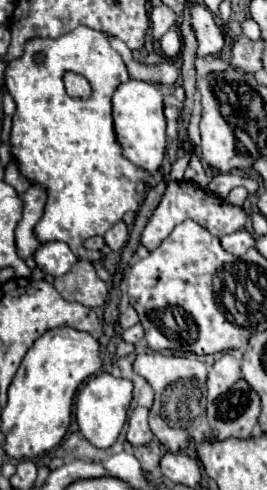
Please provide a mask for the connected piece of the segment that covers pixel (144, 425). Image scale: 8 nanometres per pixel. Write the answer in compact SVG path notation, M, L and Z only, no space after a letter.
M134 408L130 420L128 420L128 434L126 434L128 442L132 446L142 446L142 444L148 444L154 436L150 432L150 426L148 426L148 408Z

